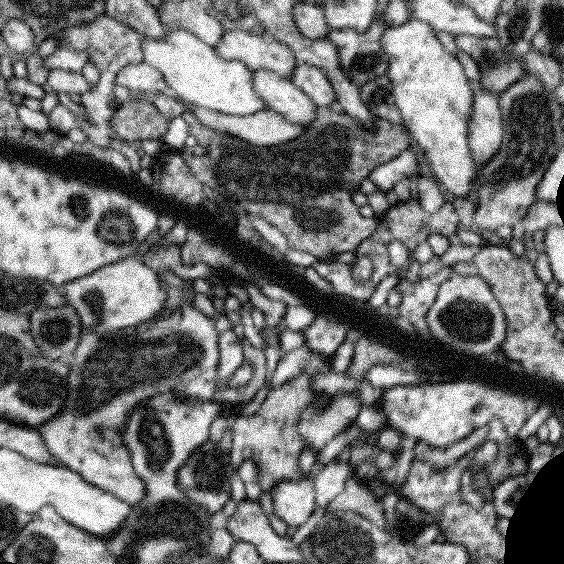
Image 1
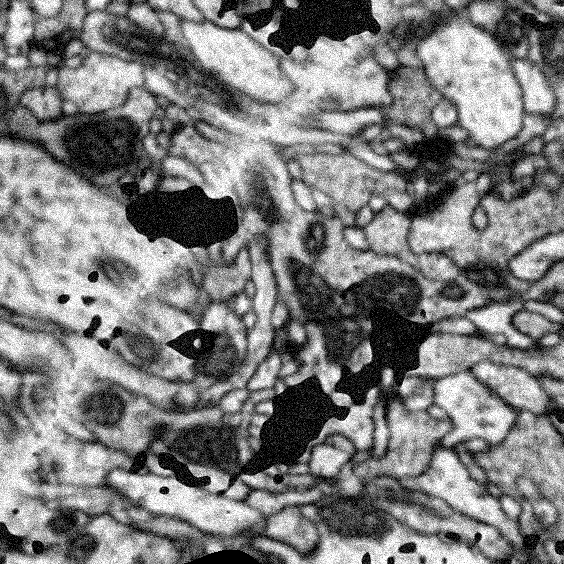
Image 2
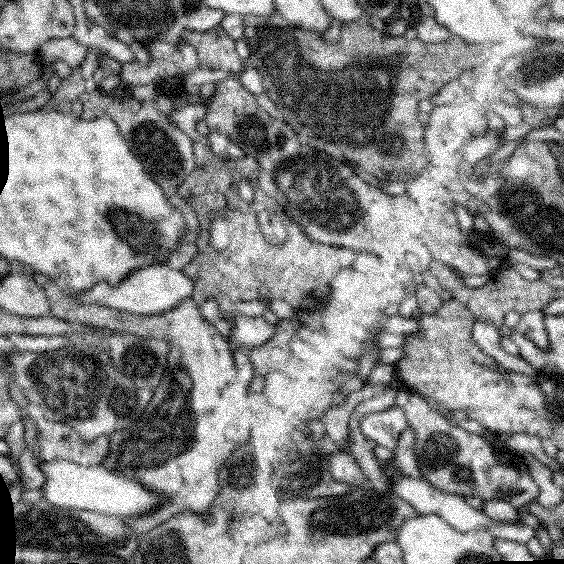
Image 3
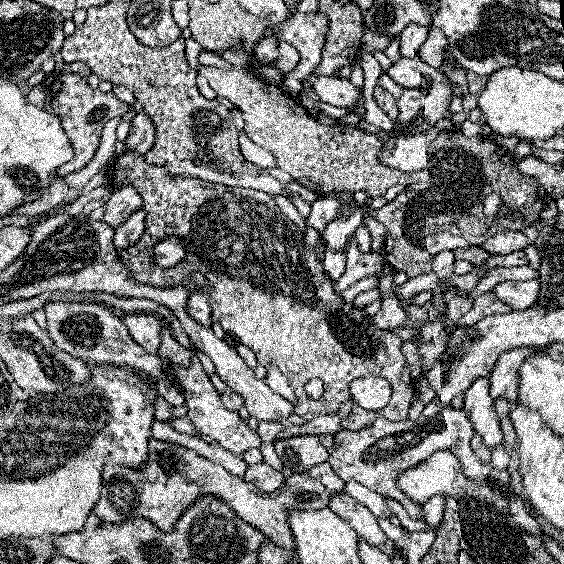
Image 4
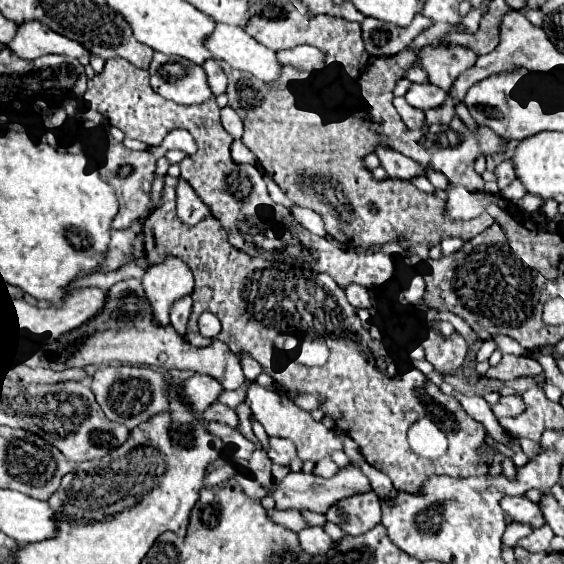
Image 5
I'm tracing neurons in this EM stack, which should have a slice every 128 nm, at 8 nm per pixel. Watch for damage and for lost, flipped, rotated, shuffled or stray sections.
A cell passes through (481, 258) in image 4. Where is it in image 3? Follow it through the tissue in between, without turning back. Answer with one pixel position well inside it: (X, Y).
(508, 293)

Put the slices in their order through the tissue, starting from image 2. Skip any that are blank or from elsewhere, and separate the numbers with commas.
2, 1, 3, 5, 4

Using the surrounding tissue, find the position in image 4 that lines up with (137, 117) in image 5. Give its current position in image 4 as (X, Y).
(113, 64)

